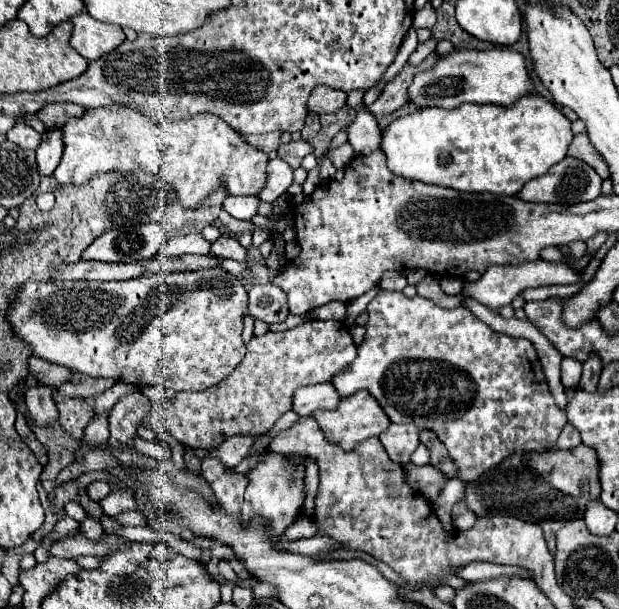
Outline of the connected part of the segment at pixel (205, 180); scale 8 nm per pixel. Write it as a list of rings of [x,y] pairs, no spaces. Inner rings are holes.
[[[108,106],[86,110],[82,118],[70,118],[62,134],[66,144],[64,156],[54,170],[54,178],[60,184],[84,184],[100,172],[130,172],[142,168],[164,176],[176,188],[180,202],[194,206],[210,192],[216,192],[222,180],[228,194],[234,196],[256,196],[266,182],[266,154],[246,144],[240,134],[234,134],[234,130],[230,130],[222,118],[214,118],[214,114],[200,114],[198,118],[182,122],[150,122],[136,110]]]

